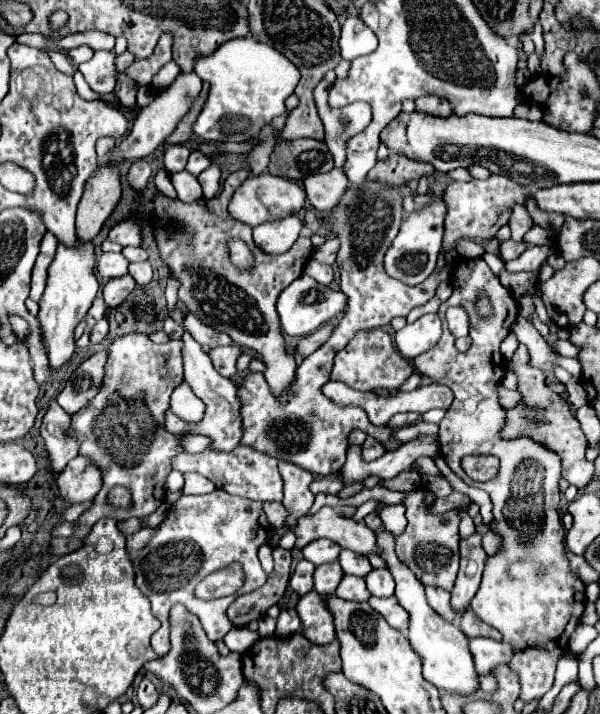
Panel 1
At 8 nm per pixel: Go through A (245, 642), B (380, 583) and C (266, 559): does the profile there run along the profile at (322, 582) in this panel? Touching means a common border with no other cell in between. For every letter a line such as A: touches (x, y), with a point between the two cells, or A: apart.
A: apart
B: apart
C: apart

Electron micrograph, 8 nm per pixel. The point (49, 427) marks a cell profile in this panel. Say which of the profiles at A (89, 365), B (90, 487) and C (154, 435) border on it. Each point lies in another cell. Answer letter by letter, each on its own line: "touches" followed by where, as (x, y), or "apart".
A: touches (62, 407)
B: touches (66, 464)
C: touches (73, 435)

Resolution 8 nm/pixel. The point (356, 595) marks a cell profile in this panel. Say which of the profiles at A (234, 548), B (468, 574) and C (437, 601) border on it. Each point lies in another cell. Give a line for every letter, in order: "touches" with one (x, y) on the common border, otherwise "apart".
A: apart
B: apart
C: apart

